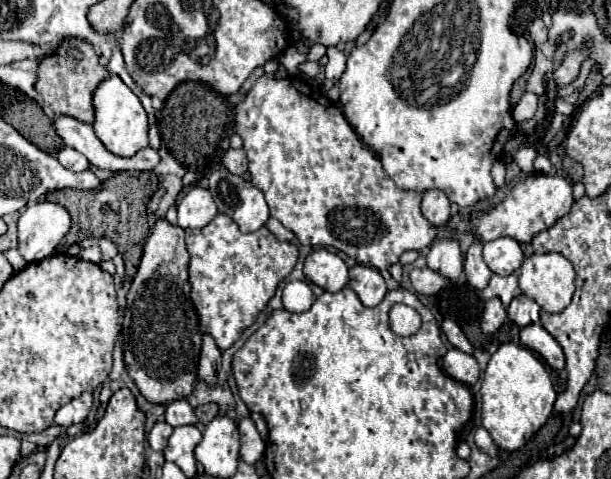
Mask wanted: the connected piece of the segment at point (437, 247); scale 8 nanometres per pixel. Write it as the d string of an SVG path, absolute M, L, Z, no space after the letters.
M441 239L431 245L427 267L443 275L447 281L457 281L463 275L463 255L457 239Z

